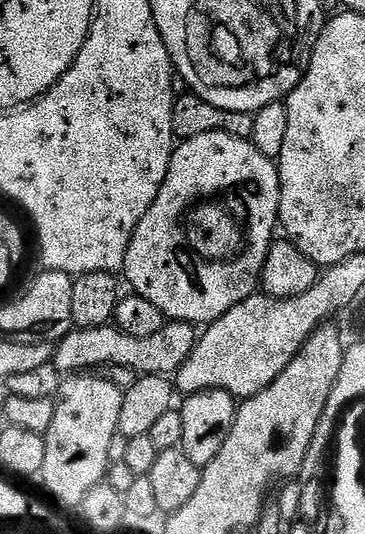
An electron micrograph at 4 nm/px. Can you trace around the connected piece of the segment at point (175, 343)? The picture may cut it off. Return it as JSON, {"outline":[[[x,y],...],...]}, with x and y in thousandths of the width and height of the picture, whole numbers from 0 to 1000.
{"outline":[[[479,601],[452,603],[444,616],[433,616],[433,624],[414,625],[411,631],[356,631],[356,624],[332,620],[315,609],[293,612],[271,612],[268,616],[225,616],[211,612],[186,622],[186,625],[164,633],[164,640],[151,644],[142,661],[140,693],[167,695],[167,704],[184,706],[211,699],[241,699],[255,691],[285,691],[299,680],[307,687],[342,687],[351,695],[373,695],[375,704],[386,702],[460,702],[479,699],[510,676],[510,669],[521,669],[521,661],[532,654],[542,633],[542,620],[523,605],[488,605]]]}

